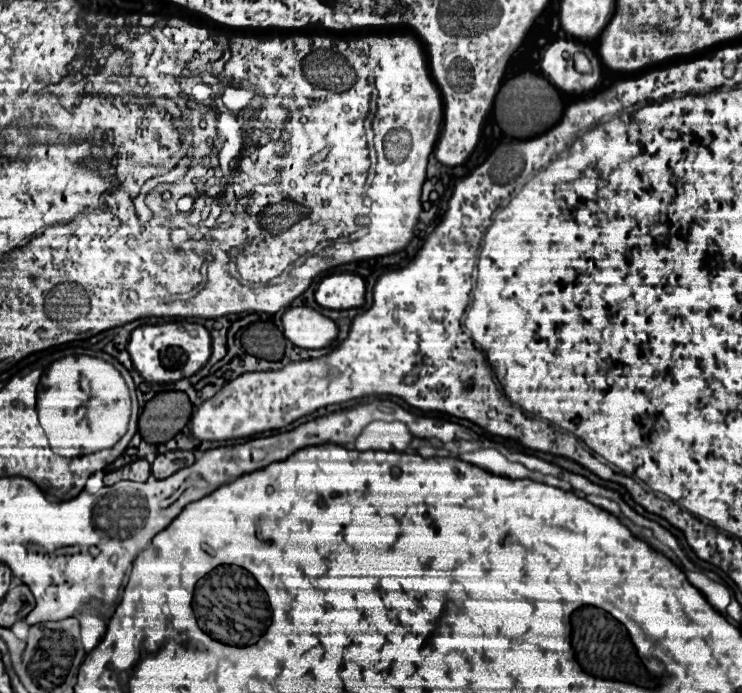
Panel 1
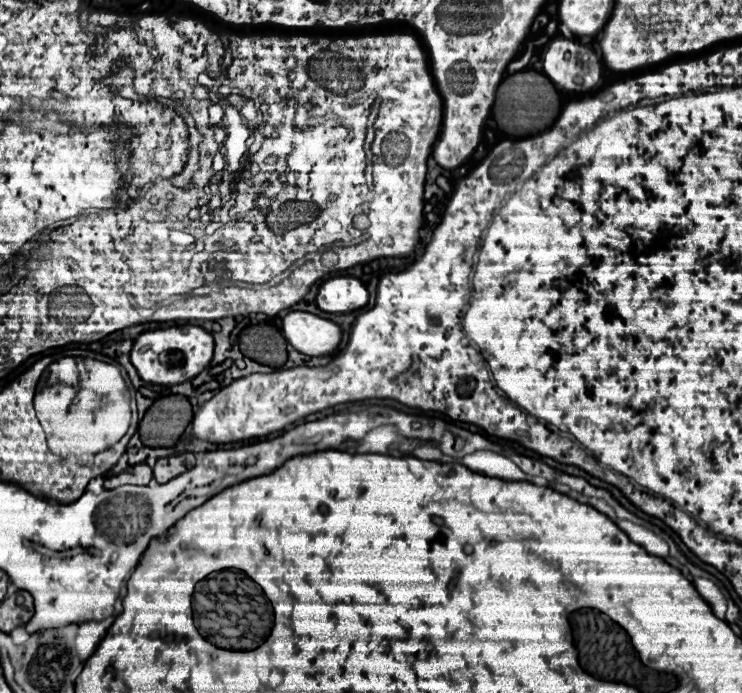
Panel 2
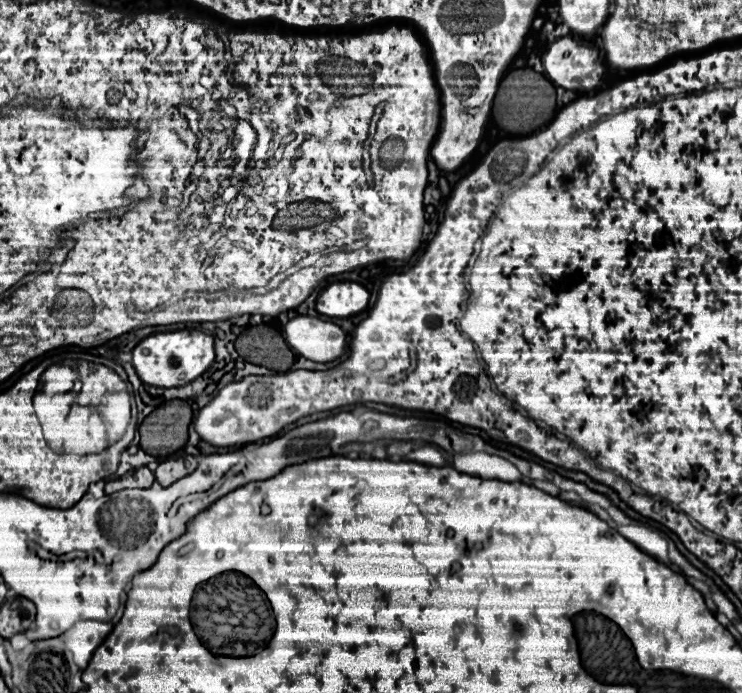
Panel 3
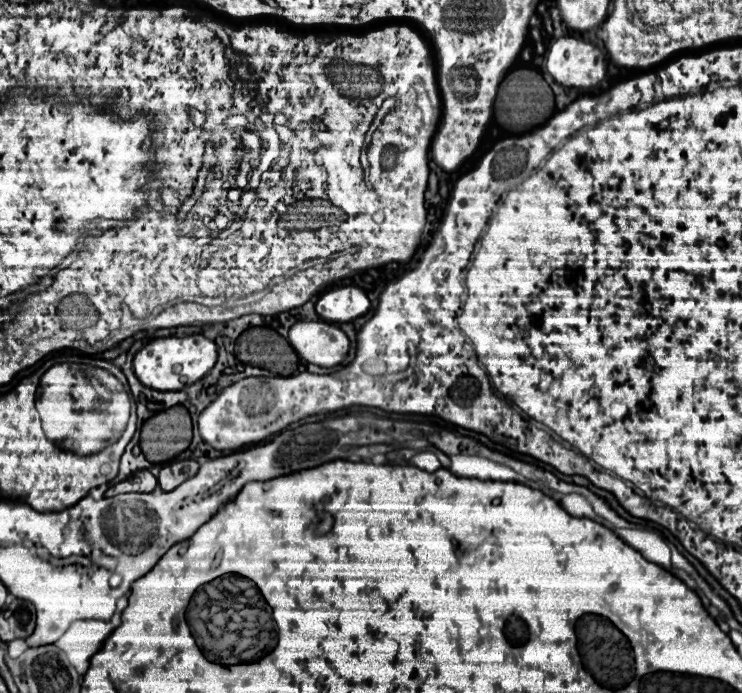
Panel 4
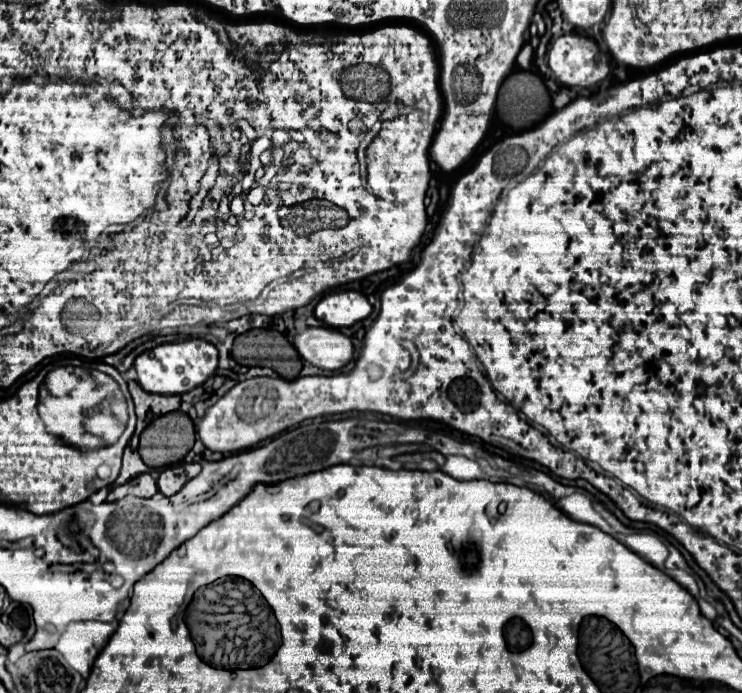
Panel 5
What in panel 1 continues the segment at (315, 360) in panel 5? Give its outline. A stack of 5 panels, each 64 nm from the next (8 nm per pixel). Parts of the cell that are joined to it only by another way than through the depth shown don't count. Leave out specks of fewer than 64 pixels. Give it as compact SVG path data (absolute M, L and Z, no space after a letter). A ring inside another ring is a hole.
M304 306L288 308L282 316L284 336L300 348L326 348L338 334L336 324L320 312Z

